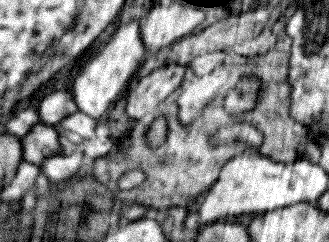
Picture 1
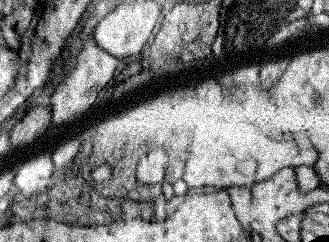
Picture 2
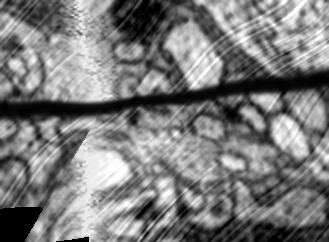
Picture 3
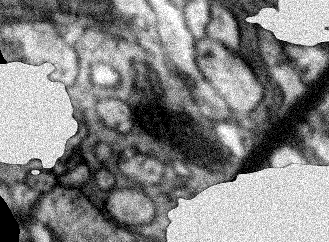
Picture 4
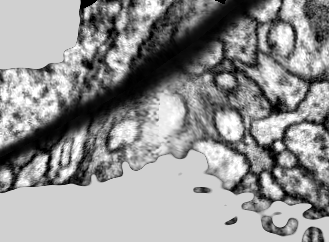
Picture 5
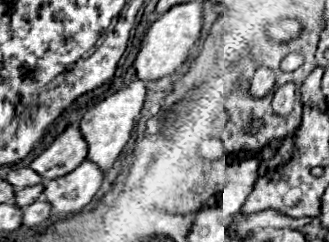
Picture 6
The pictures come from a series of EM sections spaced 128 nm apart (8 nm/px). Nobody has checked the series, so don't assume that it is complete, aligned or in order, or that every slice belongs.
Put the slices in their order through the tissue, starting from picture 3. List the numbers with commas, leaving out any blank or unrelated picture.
3, 1, 2, 5, 6, 4

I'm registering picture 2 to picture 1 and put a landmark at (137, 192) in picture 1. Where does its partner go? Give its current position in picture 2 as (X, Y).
(118, 180)

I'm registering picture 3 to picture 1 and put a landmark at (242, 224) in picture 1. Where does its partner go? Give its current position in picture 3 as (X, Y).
(115, 215)

